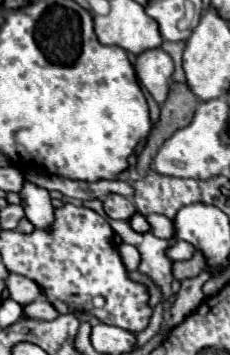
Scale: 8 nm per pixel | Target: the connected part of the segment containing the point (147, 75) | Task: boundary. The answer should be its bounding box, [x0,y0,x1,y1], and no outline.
[134,48,174,104]

